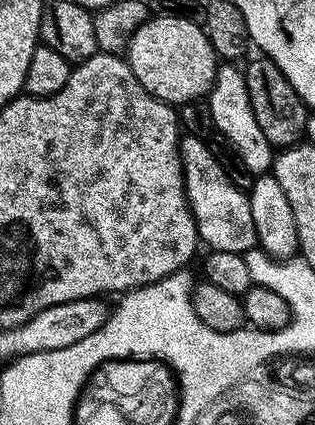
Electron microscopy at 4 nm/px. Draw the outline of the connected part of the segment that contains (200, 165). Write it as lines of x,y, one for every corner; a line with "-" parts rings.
182,134
179,146
181,172
185,178
185,196
195,217
200,242
204,246
206,243
209,251
242,253
243,248
250,248
257,235
248,194
234,185
227,173
223,173
223,165
215,161
208,142
202,136

